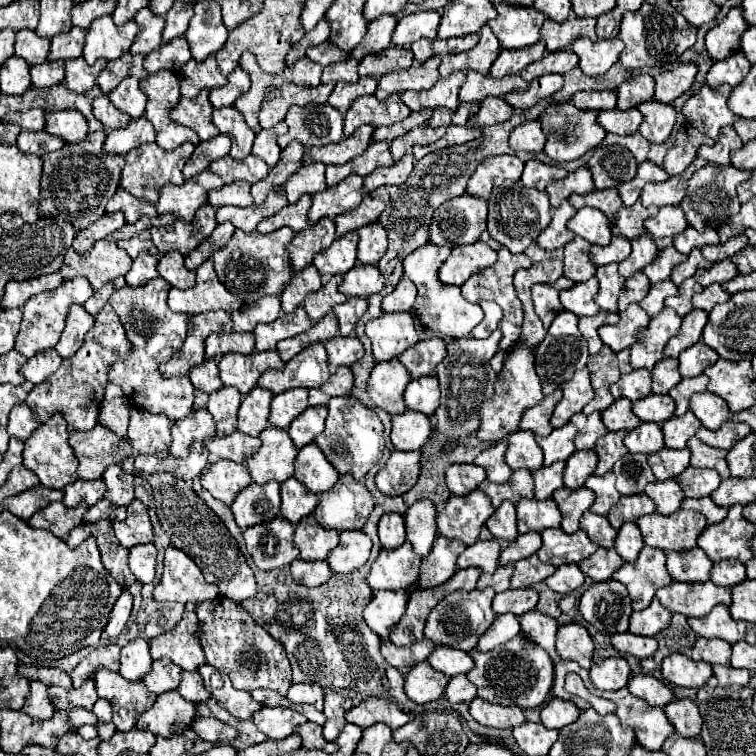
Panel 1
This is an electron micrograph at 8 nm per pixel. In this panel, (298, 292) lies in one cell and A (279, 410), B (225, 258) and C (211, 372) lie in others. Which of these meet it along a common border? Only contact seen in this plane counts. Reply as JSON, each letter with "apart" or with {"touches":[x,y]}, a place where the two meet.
{"A":"apart","B":{"touches":[286,285]},"C":"apart"}

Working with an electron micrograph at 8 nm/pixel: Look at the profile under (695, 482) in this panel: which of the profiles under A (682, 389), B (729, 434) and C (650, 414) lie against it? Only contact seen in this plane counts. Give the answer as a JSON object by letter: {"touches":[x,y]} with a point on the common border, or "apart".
{"A":"apart","B":"apart","C":"apart"}

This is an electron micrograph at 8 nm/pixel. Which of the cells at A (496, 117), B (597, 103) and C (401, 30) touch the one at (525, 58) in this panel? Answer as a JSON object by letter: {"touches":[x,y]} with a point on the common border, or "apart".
{"A":"apart","B":"apart","C":"apart"}

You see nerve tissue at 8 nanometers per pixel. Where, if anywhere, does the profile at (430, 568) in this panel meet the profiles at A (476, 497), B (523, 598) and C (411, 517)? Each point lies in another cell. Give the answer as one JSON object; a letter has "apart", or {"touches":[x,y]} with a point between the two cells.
{"A":{"touches":[453,538]},"B":"apart","C":{"touches":[431,547]}}

